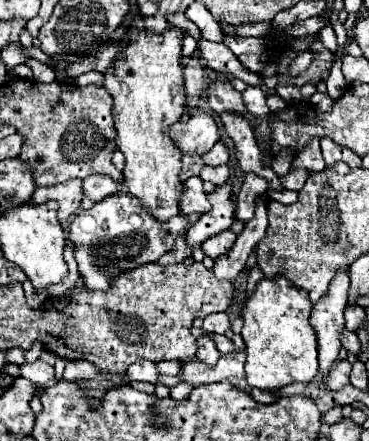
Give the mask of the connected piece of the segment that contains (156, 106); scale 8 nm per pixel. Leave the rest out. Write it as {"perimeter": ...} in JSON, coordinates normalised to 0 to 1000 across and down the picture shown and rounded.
{"perimeter":[[[363,36],[336,91],[347,100],[314,122],[304,150],[287,154],[276,190],[309,222],[304,263],[320,299],[314,331],[341,358],[336,417],[417,494],[461,499],[482,485],[482,449],[493,435],[493,345],[482,345],[450,299],[504,254],[504,209],[488,150],[493,77],[482,63],[455,59],[439,77],[401,86],[385,36]]]}

